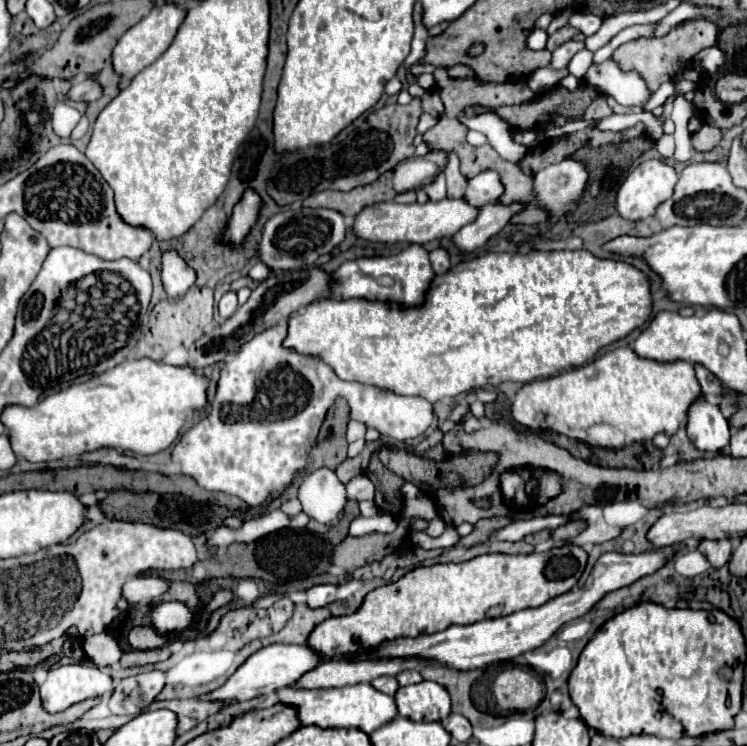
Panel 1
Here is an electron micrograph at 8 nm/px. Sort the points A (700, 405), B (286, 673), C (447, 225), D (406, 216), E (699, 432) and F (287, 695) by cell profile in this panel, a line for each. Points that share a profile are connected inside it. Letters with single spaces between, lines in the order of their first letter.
A E
B
C D
F

